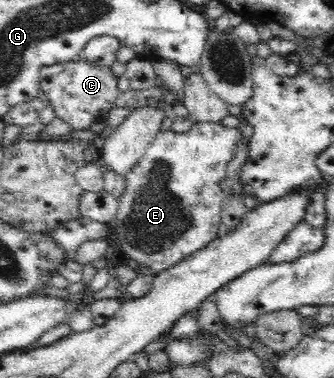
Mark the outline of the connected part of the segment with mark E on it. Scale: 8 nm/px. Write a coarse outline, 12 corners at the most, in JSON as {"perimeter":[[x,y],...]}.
{"perimeter":[[240,129],[157,132],[114,220],[155,276],[219,236]]}

